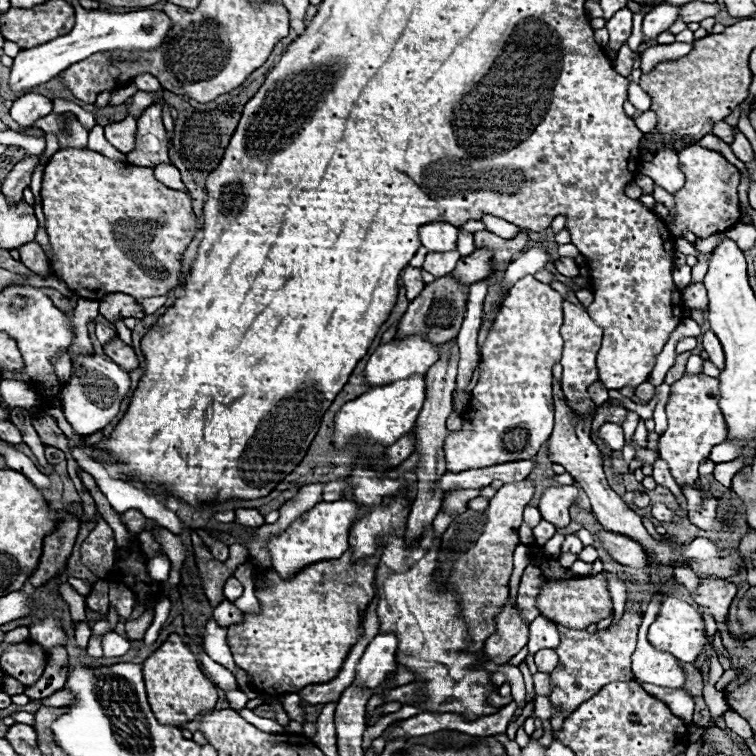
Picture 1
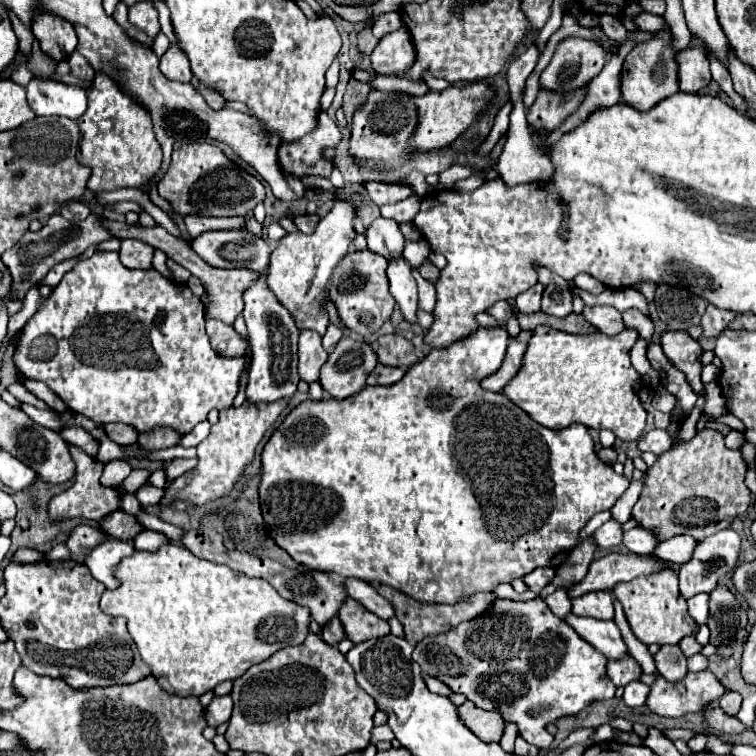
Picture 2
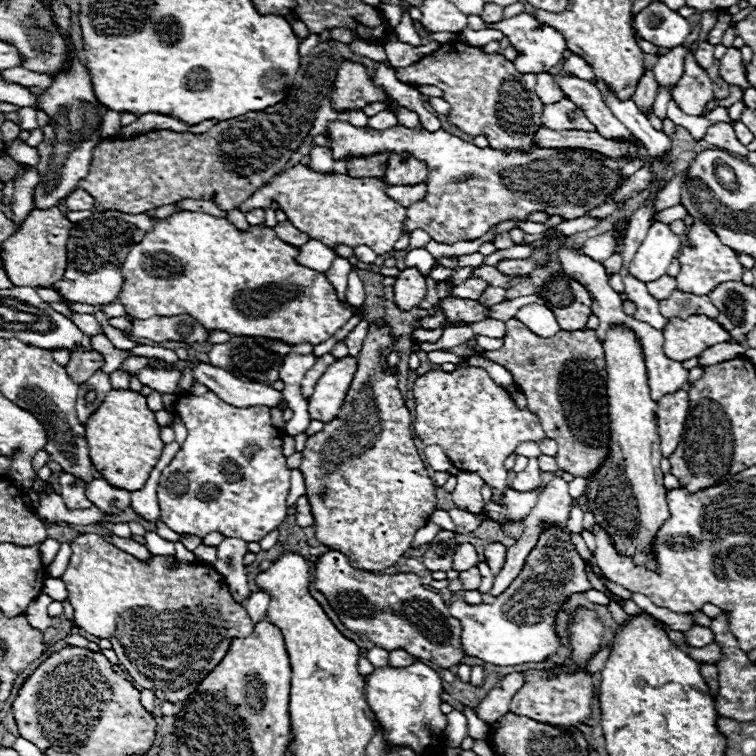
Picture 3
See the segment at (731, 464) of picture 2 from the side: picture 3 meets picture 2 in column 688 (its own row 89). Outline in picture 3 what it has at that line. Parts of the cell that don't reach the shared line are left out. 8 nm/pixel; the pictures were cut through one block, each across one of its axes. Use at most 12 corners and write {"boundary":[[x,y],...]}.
{"boundary":[[454,40],[398,68],[438,86],[448,122],[492,148],[534,146],[536,74]]}

